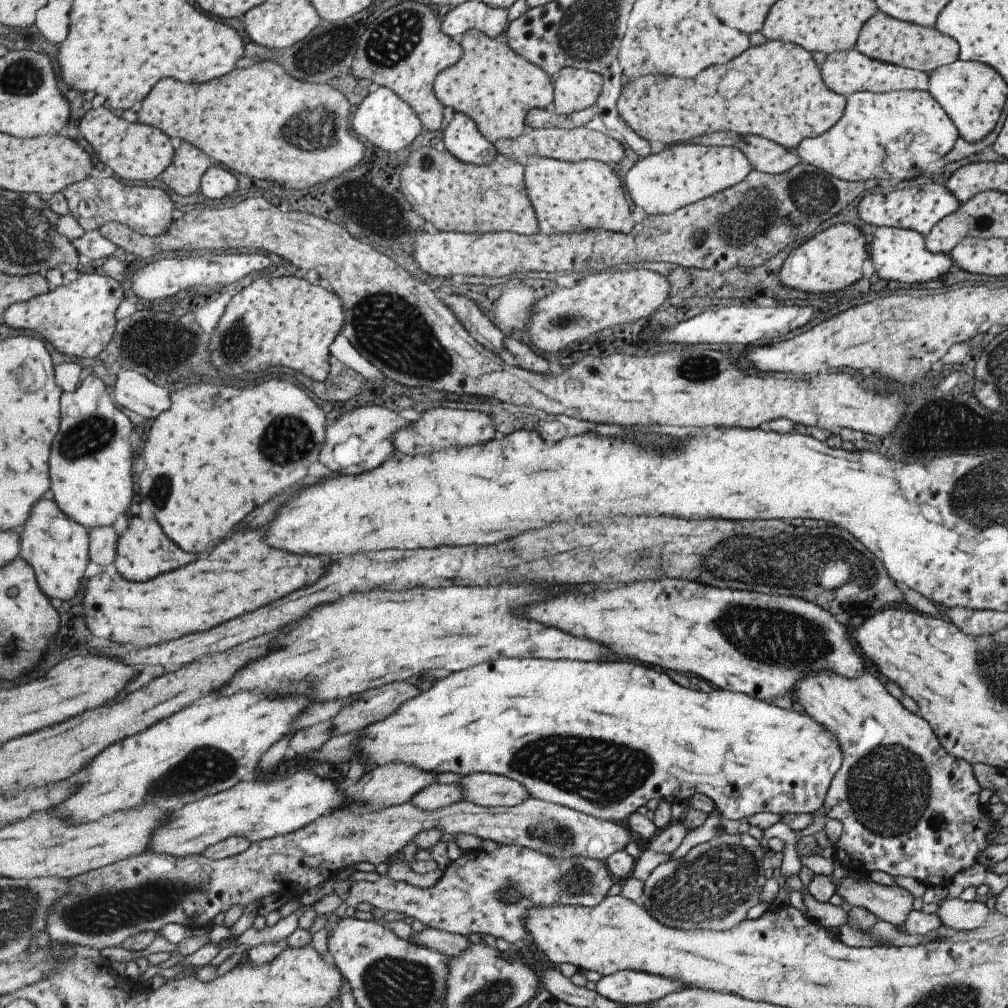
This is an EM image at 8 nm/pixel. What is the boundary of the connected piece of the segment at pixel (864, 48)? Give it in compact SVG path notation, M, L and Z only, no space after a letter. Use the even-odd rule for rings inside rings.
M877 11L861 26L854 49L870 59L930 73L958 59L958 44L935 27L922 27Z

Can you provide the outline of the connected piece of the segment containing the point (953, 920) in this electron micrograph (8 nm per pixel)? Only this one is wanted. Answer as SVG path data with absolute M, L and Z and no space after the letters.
M946 898L936 911L941 925L958 931L973 930L983 925L988 909L985 904L973 901L961 901L957 898Z

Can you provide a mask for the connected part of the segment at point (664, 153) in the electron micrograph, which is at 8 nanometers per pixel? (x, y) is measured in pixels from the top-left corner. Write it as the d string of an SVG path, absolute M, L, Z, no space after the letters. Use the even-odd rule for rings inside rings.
M695 141L668 145L661 151L640 158L625 174L625 188L636 209L645 215L664 215L682 206L710 197L741 182L752 166L735 145L703 146Z

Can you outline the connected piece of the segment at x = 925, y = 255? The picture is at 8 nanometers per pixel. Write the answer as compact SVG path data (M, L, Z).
M877 227L867 250L875 267L875 273L878 274L879 278L895 280L895 282L907 282L907 284L917 282L917 284L921 284L921 282L943 276L949 270L949 266L953 265L949 254L930 253L925 248L924 236L911 229Z

